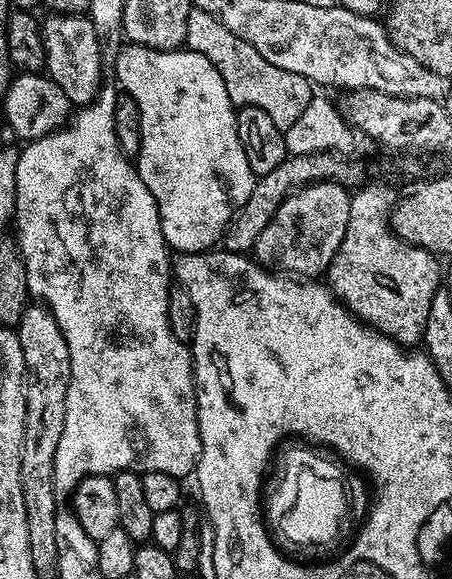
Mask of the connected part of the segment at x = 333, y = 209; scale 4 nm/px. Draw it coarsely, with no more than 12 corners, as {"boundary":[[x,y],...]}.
{"boundary":[[351,191],[287,194],[256,236],[254,261],[314,280],[348,229]]}

